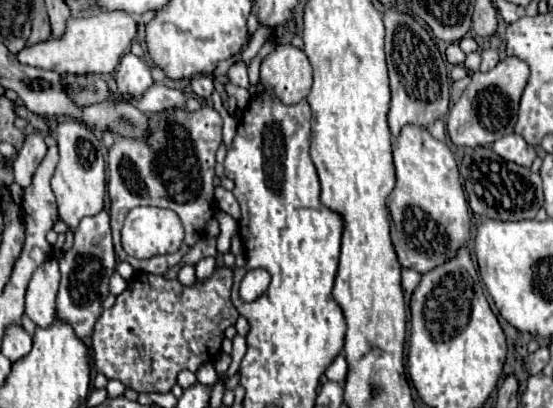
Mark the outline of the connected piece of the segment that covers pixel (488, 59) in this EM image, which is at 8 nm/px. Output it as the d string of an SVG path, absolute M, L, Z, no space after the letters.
M486 49L482 51L482 65L480 65L480 71L490 71L492 67L496 67L498 63L498 53L494 49Z

